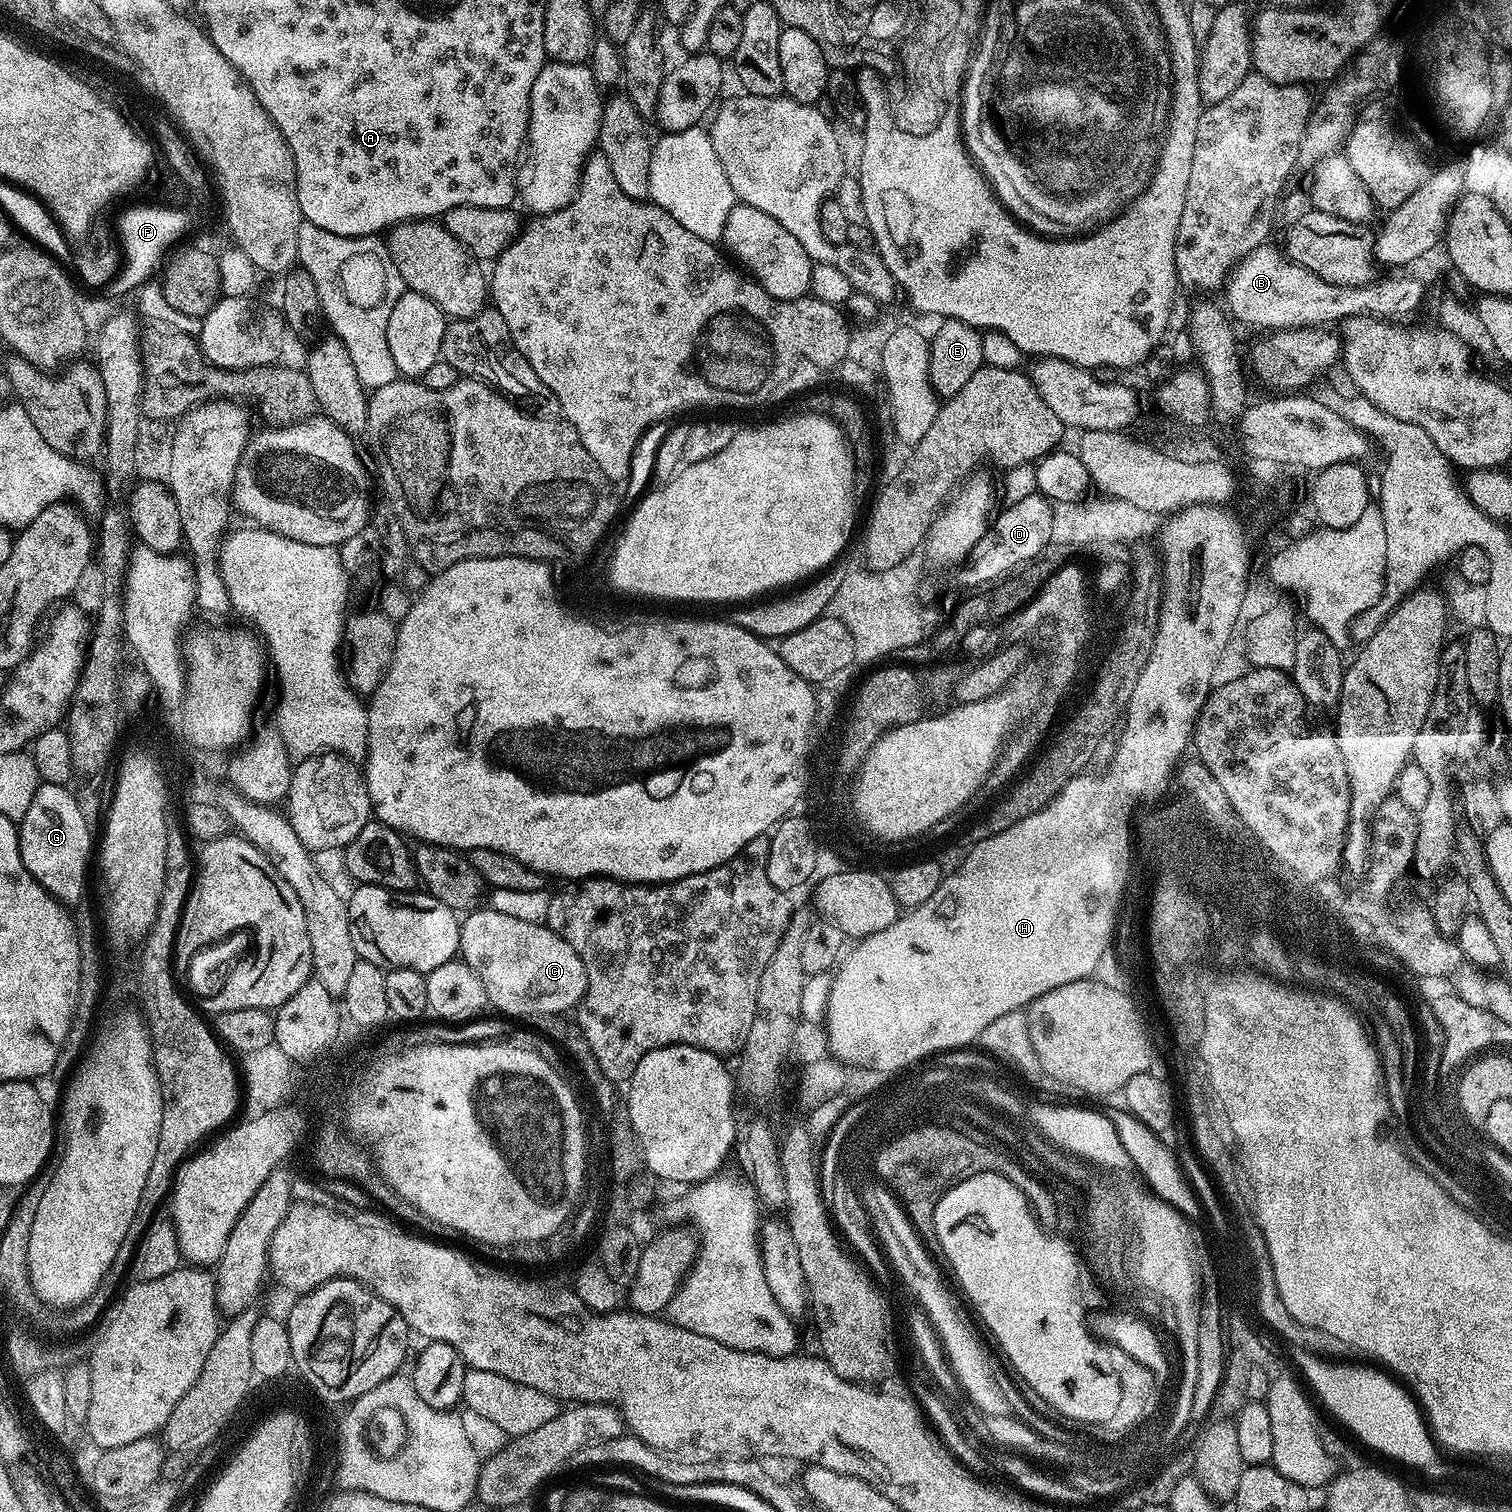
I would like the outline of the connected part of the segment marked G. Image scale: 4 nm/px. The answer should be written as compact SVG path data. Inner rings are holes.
M41 783L24 817L18 821L20 853L26 870L45 890L65 906L71 906L82 896L86 886L88 860L94 850L94 840L86 816L65 785Z

